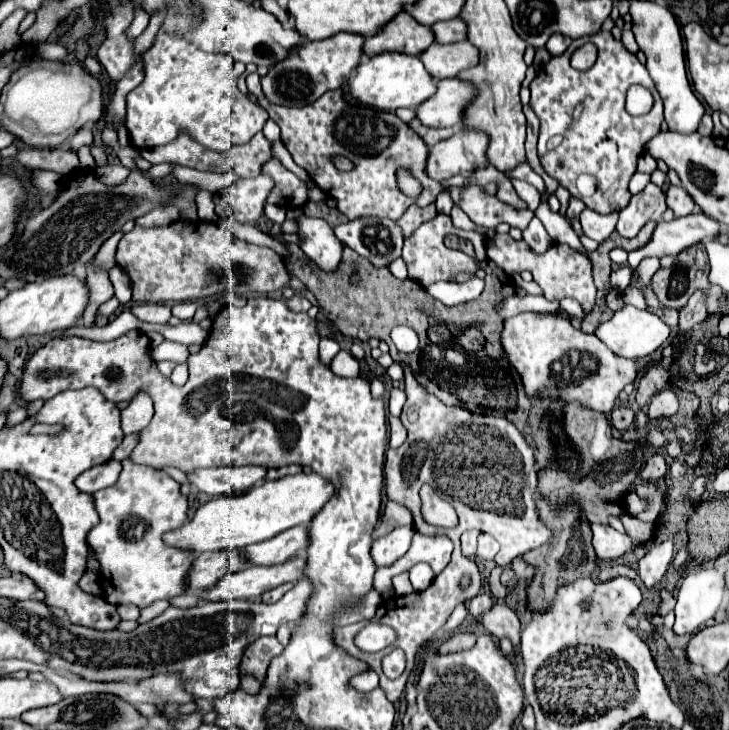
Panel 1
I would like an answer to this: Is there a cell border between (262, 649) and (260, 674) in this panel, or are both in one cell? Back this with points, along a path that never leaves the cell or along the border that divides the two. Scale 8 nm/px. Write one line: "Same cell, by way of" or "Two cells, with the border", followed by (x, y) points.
Same cell, by way of (265, 662)

